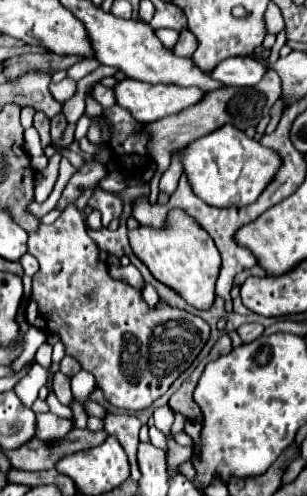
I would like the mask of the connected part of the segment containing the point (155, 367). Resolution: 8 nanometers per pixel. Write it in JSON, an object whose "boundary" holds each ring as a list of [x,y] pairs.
{"boundary":[[[75,203],[69,204],[51,226],[41,224],[37,232],[29,234],[29,254],[39,260],[39,272],[33,276],[27,322],[45,334],[59,334],[65,344],[65,354],[73,356],[83,370],[95,376],[97,388],[103,390],[105,400],[117,408],[143,410],[151,406],[191,366],[209,340],[209,324],[201,316],[173,308],[167,300],[159,300],[159,304],[151,308],[137,288],[109,276],[107,264],[99,260],[99,248],[87,234],[83,216],[77,212]]]}

